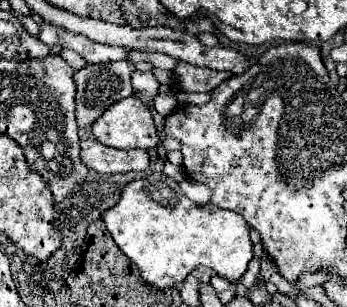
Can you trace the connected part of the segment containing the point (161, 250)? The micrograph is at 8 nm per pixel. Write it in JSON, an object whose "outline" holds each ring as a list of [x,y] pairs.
{"outline":[[[162,172],[150,174],[142,180],[128,182],[124,186],[120,200],[116,206],[106,210],[102,214],[102,220],[112,234],[118,248],[138,266],[140,276],[144,282],[156,286],[156,288],[176,288],[184,282],[184,278],[196,268],[196,266],[208,266],[214,270],[214,274],[238,282],[242,274],[248,268],[248,262],[254,258],[252,242],[250,242],[250,226],[246,220],[230,210],[222,210],[214,204],[210,206],[196,206],[192,200],[188,200],[184,194],[176,194],[176,180],[168,178]]]}

